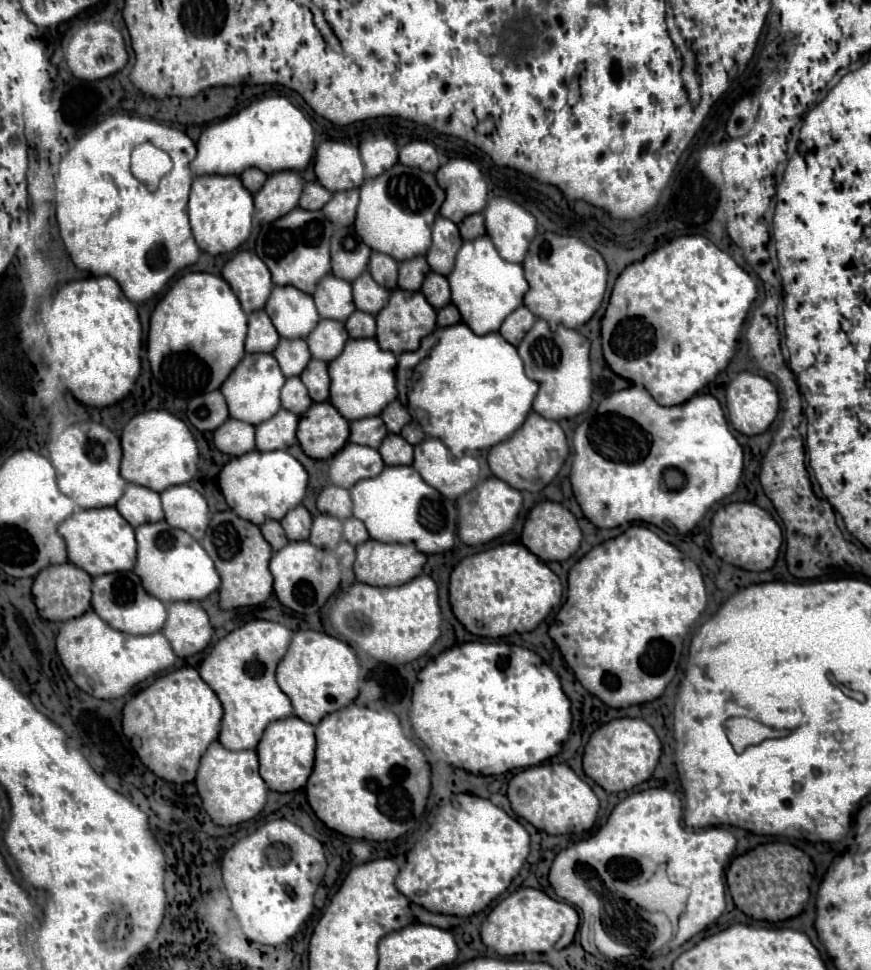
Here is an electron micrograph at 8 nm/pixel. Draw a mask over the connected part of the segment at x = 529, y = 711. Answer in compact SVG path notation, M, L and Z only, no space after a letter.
M500 640L491 641L472 641L472 643L462 643L458 647L452 647L444 653L440 653L434 661L430 661L420 673L418 673L418 683L414 685L414 693L412 693L412 711L410 711L410 723L411 726L402 725L402 731L404 731L404 737L408 741L420 739L438 759L442 761L448 761L450 765L454 767L460 767L460 769L466 769L470 773L478 773L478 775L500 775L500 773L506 773L506 771L512 771L512 769L524 769L524 767L530 767L530 765L538 765L550 757L554 757L560 749L562 749L562 741L568 737L570 733L570 727L572 727L572 715L570 715L570 701L568 697L564 695L562 687L560 687L560 679L558 675L536 655L532 653L530 649L521 647L518 645L510 645Z

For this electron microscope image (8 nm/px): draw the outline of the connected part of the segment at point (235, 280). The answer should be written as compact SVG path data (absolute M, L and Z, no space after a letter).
M238 251L222 267L222 277L232 285L244 313L262 309L272 291L270 271L254 251Z

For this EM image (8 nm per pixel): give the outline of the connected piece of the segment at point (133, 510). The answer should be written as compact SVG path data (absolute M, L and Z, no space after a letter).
M132 483L126 485L124 495L116 503L116 509L132 527L164 519L164 511L160 507L160 495L152 493L152 489L144 489Z

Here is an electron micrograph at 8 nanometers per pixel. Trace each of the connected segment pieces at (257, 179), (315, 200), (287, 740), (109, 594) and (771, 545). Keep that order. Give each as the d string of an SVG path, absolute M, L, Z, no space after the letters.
M246 169L246 171L240 175L240 179L244 181L244 187L254 195L254 193L260 189L260 185L264 185L266 175L264 175L260 169Z
M316 181L306 183L304 191L302 191L302 197L300 197L300 207L318 211L330 201L330 197L332 197L332 193L328 189L324 189L320 183L316 183Z
M296 715L288 719L274 721L272 725L266 727L256 753L260 761L260 777L264 777L264 783L278 793L288 793L288 791L298 791L306 785L308 775L312 773L314 765L314 725L298 719Z
M132 571L126 573L112 573L112 575L100 575L92 581L92 609L102 621L108 621L114 629L120 629L122 633L132 633L132 635L148 635L162 631L164 621L168 617L166 605L148 595L142 589L140 577Z
M730 503L720 507L712 517L710 527L710 543L714 553L736 567L748 571L766 571L774 565L780 545L782 545L782 529L780 525L758 505L754 503Z

